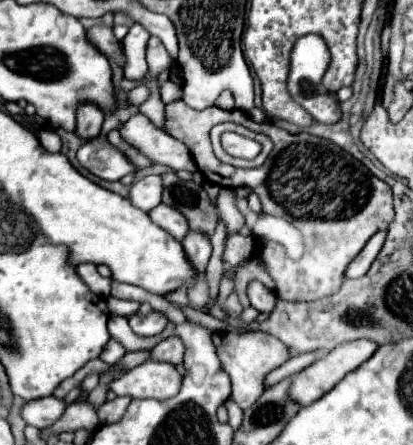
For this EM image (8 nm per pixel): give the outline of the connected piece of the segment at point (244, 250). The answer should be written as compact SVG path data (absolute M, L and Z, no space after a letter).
M232 234L226 238L226 266L238 266L242 260L250 258L254 254L254 238L242 236L242 234Z

